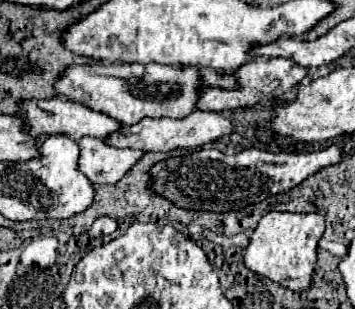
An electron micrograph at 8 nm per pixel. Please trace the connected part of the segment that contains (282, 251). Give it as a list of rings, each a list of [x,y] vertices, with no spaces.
[[[272,210],[262,216],[262,220],[252,232],[250,244],[244,252],[244,266],[294,292],[306,290],[310,286],[310,276],[316,266],[316,248],[322,234],[324,234],[324,216],[320,216],[320,212],[292,214]]]

